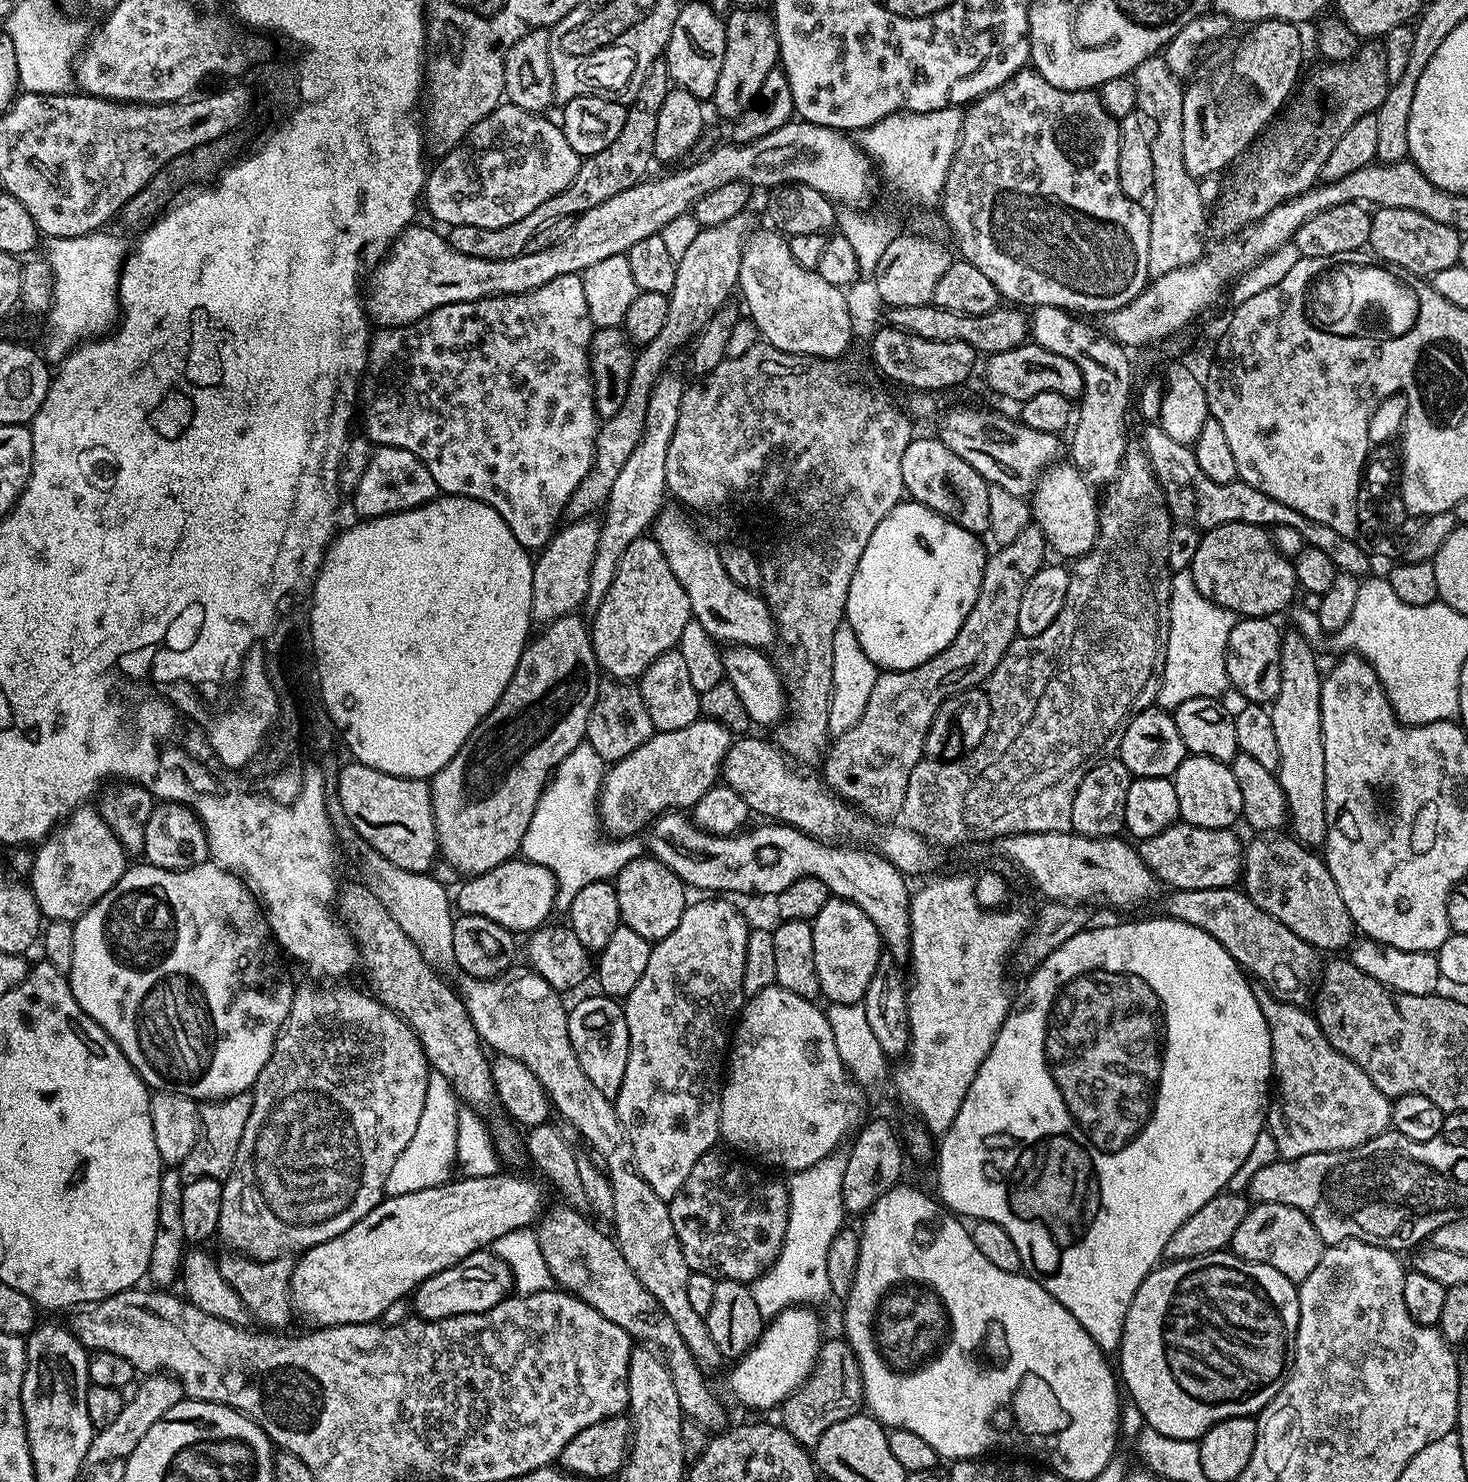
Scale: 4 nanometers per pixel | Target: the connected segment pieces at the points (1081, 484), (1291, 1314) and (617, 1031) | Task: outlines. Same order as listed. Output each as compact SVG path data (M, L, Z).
M1068 462L1060 463L1053 463L1036 481L1030 496L1030 516L1051 551L1053 548L1060 556L1079 558L1086 555L1096 541L1098 500L1092 497L1093 485L1084 481L1084 475L1076 467Z
M1228 1250L1189 1260L1173 1260L1163 1266L1153 1268L1152 1273L1142 1282L1142 1286L1138 1286L1138 1294L1134 1294L1134 1302L1130 1302L1130 1310L1124 1319L1124 1333L1118 1349L1119 1379L1123 1387L1124 1384L1128 1387L1128 1392L1132 1395L1131 1403L1143 1414L1147 1427L1158 1430L1158 1434L1166 1434L1166 1438L1199 1441L1200 1437L1205 1436L1215 1424L1226 1418L1255 1417L1264 1411L1268 1403L1278 1394L1278 1390L1282 1390L1282 1386L1288 1380L1288 1372L1292 1368L1292 1358L1296 1351L1299 1317L1300 1294L1297 1285L1287 1280L1282 1274L1278 1274L1278 1270L1270 1266L1255 1264L1240 1256L1233 1256Z
M595 994L571 1005L568 1014L568 1033L574 1046L574 1054L578 1054L578 1062L582 1070L586 1070L586 1078L598 1086L602 1094L614 1098L620 1092L622 1078L626 1074L628 1061L628 1031L626 1018L619 999Z

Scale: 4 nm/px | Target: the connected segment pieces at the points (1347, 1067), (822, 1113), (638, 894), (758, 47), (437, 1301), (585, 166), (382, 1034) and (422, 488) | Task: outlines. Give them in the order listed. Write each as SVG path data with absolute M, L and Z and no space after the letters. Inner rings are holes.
M1263 986L1257 987L1255 994L1272 1043L1274 1106L1266 1113L1266 1128L1272 1131L1275 1155L1281 1160L1297 1160L1306 1154L1357 1148L1356 1082L1348 1082L1352 1076L1342 1072L1357 1072L1359 1066L1324 1037L1311 1011L1299 1004L1282 1003Z
M779 986L751 997L739 1013L730 1040L730 1063L720 1094L723 1143L728 1143L729 1149L737 1148L764 1164L785 1168L788 1174L800 1172L831 1156L841 1147L840 1139L860 1116L861 1093L838 1056L838 1046L827 1015L816 1007L813 1001L798 998L798 994L790 994L790 990Z
M633 858L614 877L614 887L623 927L634 930L634 934L642 934L642 938L655 942L666 938L666 934L678 926L686 907L686 885L661 860Z
M733 7L727 13L724 29L726 54L722 58L718 86L714 90L710 104L711 107L716 107L718 115L725 116L728 122L735 122L745 110L755 104L762 90L762 82L766 82L766 74L770 74L770 70L777 67L780 47L773 17L767 11L758 8Z
M481 1250L472 1252L454 1266L417 1284L411 1300L413 1299L412 1304L416 1307L415 1315L419 1319L445 1320L451 1316L465 1316L468 1312L490 1310L503 1302L513 1288L514 1281L510 1269L491 1251Z
M662 58L654 60L650 70L643 73L642 79L636 84L636 95L627 105L626 126L622 126L618 138L614 138L606 150L598 150L598 154L583 157L578 174L574 174L574 182L570 182L566 190L554 194L554 198L546 198L542 206L534 206L526 218L518 218L518 222L510 222L510 226L487 228L453 224L446 232L448 245L458 250L458 254L470 254L470 258L509 260L524 253L527 240L542 230L542 226L555 220L581 216L586 210L606 202L606 198L614 198L614 194L622 194L622 190L630 190L641 183L649 175L648 167L654 164L654 129L658 126L658 110L662 110L662 102L666 102L669 90L666 62Z
M300 987L293 991L290 1014L280 1027L280 1035L276 1037L270 1062L266 1062L262 1074L258 1074L251 1089L253 1108L244 1131L235 1141L238 1154L234 1158L234 1166L222 1181L224 1189L218 1236L234 1251L241 1252L241 1257L259 1262L273 1260L279 1256L303 1254L308 1249L350 1230L354 1222L370 1214L370 1210L374 1210L374 1206L378 1206L381 1200L385 1199L386 1174L390 1174L394 1162L398 1162L398 1154L402 1154L402 1150L410 1146L410 1138L414 1138L414 1130L418 1130L418 1118L422 1118L422 1102L426 1102L426 1082L430 1071L424 1047L404 1019L380 1003L375 995L365 992L355 992L352 988Z
M380 446L368 457L366 470L355 492L351 493L350 500L360 515L357 517L377 518L428 504L437 495L434 474L430 474L430 470L426 470L424 463L414 454L410 454L410 450Z

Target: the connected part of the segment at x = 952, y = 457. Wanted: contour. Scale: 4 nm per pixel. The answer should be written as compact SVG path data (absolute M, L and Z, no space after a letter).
M921 435L914 438L906 446L906 454L902 454L902 482L904 491L915 503L925 504L950 522L962 526L977 534L988 532L990 526L990 494L988 481L970 466L970 462L962 462L950 446L946 446L938 438Z

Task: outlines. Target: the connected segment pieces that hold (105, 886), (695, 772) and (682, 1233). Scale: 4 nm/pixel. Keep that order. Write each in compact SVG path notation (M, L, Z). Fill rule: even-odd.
M81 806L71 813L63 821L62 826L57 827L35 849L36 861L33 864L33 870L30 875L30 887L34 898L40 907L41 917L48 920L71 920L73 922L80 920L102 894L106 894L116 885L118 878L126 870L126 853L118 838L112 833L111 827L100 815L99 811L92 806Z
M701 718L690 726L673 732L656 732L646 743L638 746L626 758L615 761L607 769L604 784L598 797L598 820L609 837L632 836L639 828L653 823L657 818L673 810L691 810L711 788L715 788L722 772L724 755L728 753L734 739L733 733L726 731L716 720Z
M720 1151L702 1154L698 1162L694 1162L694 1170L690 1170L680 1192L669 1203L670 1222L674 1222L674 1234L691 1271L704 1272L721 1280L751 1282L768 1271L780 1256L788 1225L788 1185L783 1179L771 1180L740 1164L732 1168L729 1153Z

